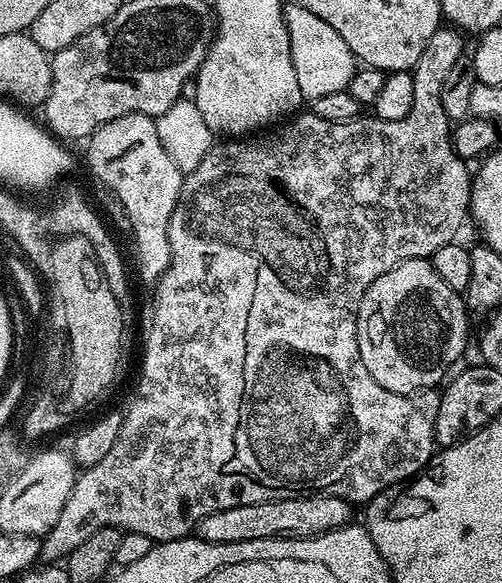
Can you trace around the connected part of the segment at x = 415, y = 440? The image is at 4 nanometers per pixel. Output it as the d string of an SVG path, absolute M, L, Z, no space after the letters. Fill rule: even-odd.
M440 27L433 35L433 39L429 39L429 43L425 43L425 51L421 51L421 59L417 59L414 69L410 70L411 78L413 79L413 107L409 107L409 115L405 115L405 119L380 121L374 115L368 115L368 117L360 115L349 123L329 123L329 119L317 119L315 113L307 111L304 112L304 117L296 116L294 119L280 124L274 131L267 131L262 135L252 136L250 139L227 139L222 143L212 144L211 149L205 155L205 159L201 159L201 163L197 163L197 167L193 172L184 176L181 195L177 199L177 207L173 207L173 215L169 219L169 251L171 252L171 262L169 263L169 267L159 276L158 281L154 282L153 285L153 289L155 289L155 306L151 309L151 330L148 331L147 342L143 345L143 370L139 373L139 394L132 399L131 406L125 409L121 431L117 435L117 443L113 443L113 447L106 453L105 459L101 459L101 463L93 463L93 467L83 469L76 476L73 483L73 491L69 491L69 499L65 499L65 507L61 507L61 515L57 519L57 523L53 523L51 530L42 538L43 546L39 555L44 562L62 562L74 549L81 547L81 543L85 543L85 539L89 539L94 533L102 529L118 529L123 533L149 535L149 539L153 543L162 543L188 536L198 526L199 521L205 519L205 515L213 515L213 511L229 511L229 507L245 507L249 503L265 503L266 501L276 501L277 499L293 499L294 497L304 496L339 497L343 501L352 503L360 501L360 503L366 503L372 501L378 493L385 491L389 487L410 482L416 473L421 473L427 468L427 464L430 463L437 449L435 443L435 424L437 423L440 390L438 388L424 389L421 393L412 394L385 391L385 387L381 387L381 383L377 383L377 379L373 379L373 375L369 375L369 370L365 367L365 363L361 363L361 351L357 343L357 319L359 318L359 304L365 295L365 291L369 291L373 279L381 279L381 275L385 275L385 271L397 267L402 261L417 259L418 257L430 259L438 249L452 244L458 238L455 236L462 231L463 220L465 222L468 220L471 208L471 182L473 180L473 173L470 168L467 170L468 162L464 158L459 157L453 147L453 143L451 142L453 123L445 115L445 107L441 107L441 87L445 84L445 78L448 77L449 70L453 68L453 63L457 63L459 58L464 56L463 40L465 40L465 37L460 30L454 27ZM303 369L305 369L305 375L311 375L311 379L313 379L313 371L315 371L317 381L299 381L297 375ZM295 383L297 385L299 383L307 385L307 391L305 393L293 391L293 387L289 387L289 385L295 385Z

